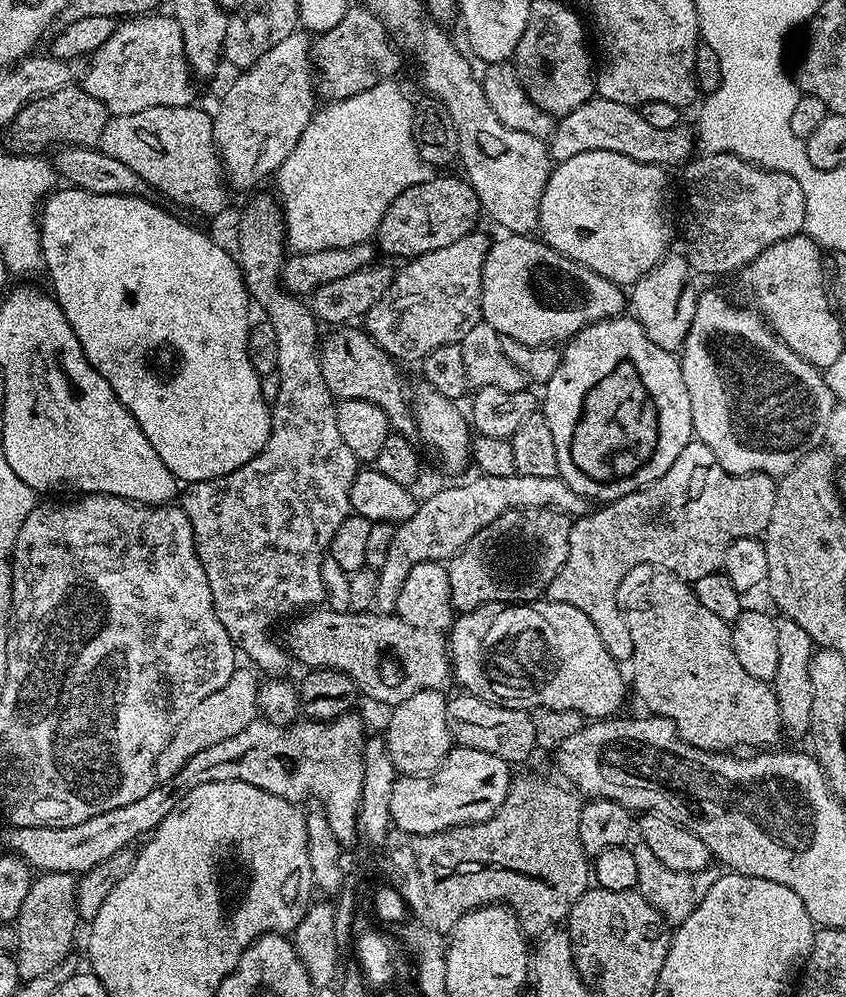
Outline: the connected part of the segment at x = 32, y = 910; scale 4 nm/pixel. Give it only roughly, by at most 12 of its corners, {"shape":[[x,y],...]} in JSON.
{"shape":[[77,877],[33,879],[16,915],[21,981],[66,959],[82,924]]}

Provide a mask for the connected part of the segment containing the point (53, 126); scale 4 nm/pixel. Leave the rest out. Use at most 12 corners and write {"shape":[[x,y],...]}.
{"shape":[[83,87],[40,96],[13,118],[6,148],[96,148],[108,108]]}

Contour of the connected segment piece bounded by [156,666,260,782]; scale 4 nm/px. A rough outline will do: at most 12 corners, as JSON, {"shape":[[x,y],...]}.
{"shape":[[237,667],[186,714],[157,781],[257,719],[257,673]]}

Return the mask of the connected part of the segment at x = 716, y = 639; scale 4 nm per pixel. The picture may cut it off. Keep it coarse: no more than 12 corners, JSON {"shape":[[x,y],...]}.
{"shape":[[656,570],[618,586],[630,688],[707,752],[782,736],[729,621]]}

